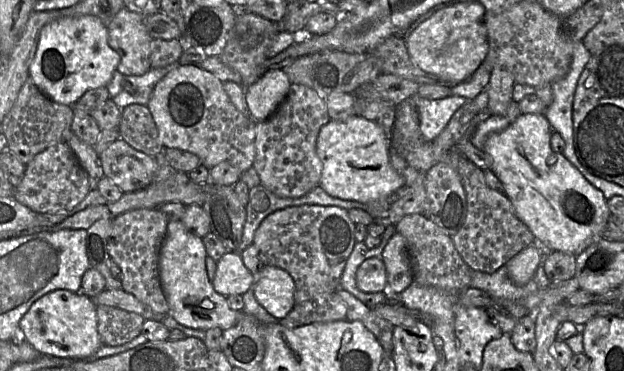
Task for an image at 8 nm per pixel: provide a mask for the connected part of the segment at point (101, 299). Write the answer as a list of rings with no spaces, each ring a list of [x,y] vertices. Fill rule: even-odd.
[[[105,289],[94,298],[91,298],[96,306],[107,305],[120,308],[128,312],[141,315],[144,320],[155,320],[161,322],[165,314],[158,314],[146,304],[140,302],[136,297],[122,289]]]

